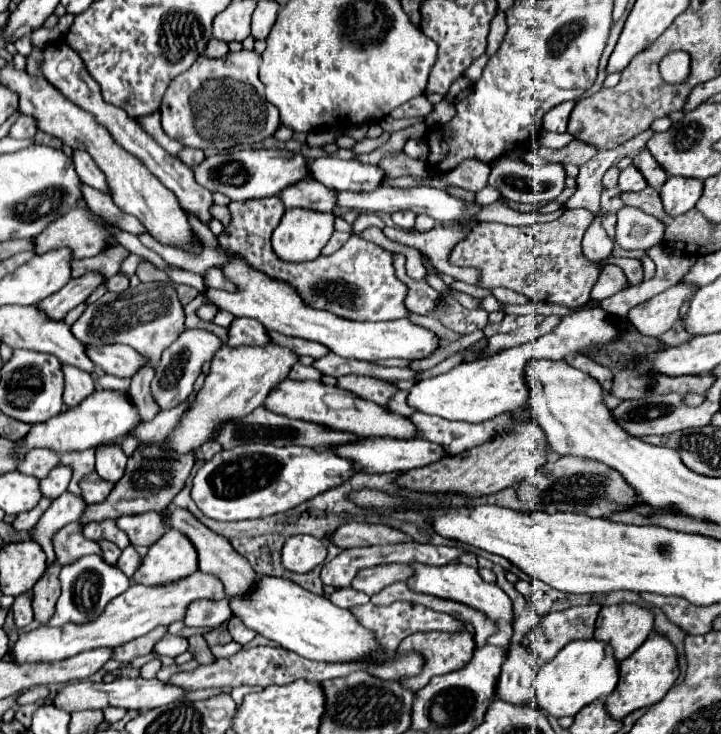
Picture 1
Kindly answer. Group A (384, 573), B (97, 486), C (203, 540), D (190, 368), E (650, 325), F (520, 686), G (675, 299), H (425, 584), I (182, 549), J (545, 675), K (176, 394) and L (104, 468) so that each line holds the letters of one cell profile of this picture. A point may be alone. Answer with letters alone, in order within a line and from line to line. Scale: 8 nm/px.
A
B
C
D K
E G
F
H
I
J
L

